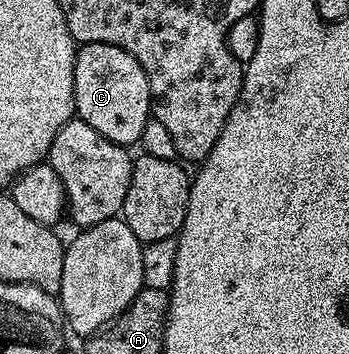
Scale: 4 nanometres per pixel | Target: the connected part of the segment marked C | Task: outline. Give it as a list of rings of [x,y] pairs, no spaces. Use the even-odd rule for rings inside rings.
[[[109,43],[80,44],[75,50],[75,111],[78,120],[124,147],[142,142],[145,123],[152,120],[149,79],[129,51]]]

